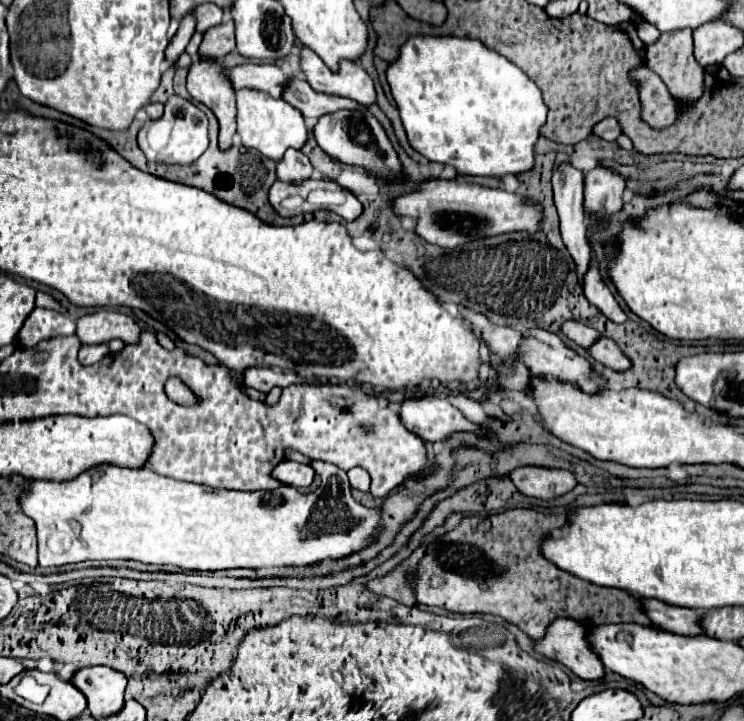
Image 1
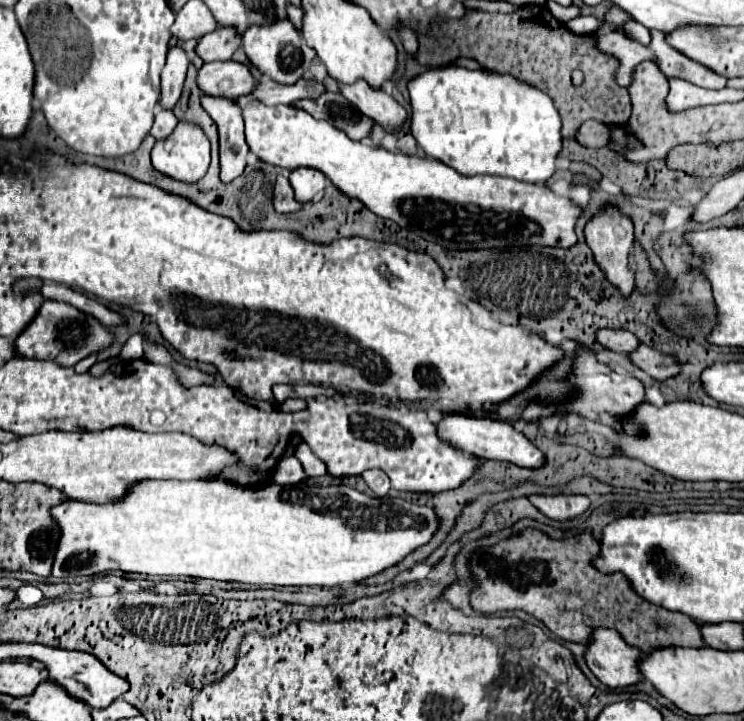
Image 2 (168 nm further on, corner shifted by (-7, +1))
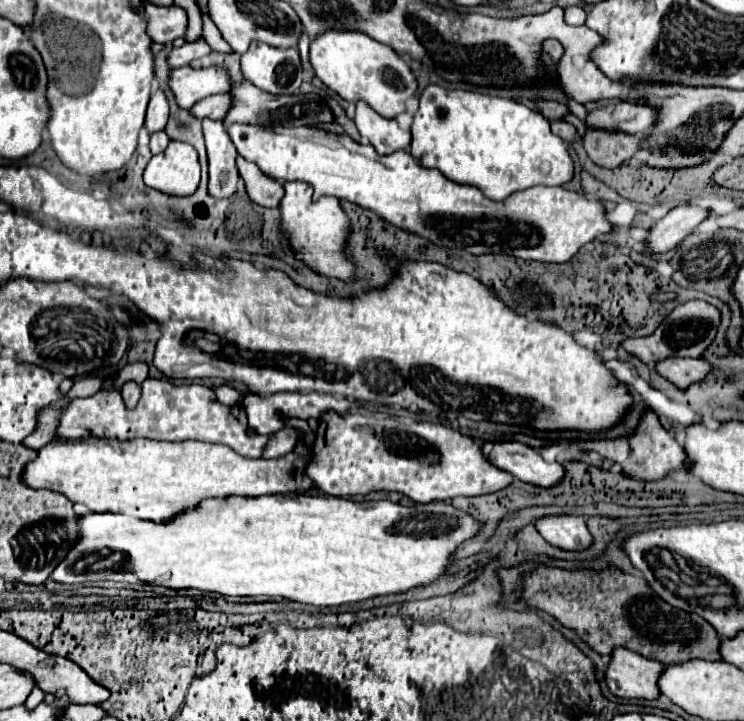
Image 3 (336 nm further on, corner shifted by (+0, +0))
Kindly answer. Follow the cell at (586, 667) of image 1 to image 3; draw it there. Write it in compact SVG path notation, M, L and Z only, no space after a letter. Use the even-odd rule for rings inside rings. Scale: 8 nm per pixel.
M616 648L610 654L606 668L608 688L620 698L658 698L658 674L662 664L640 654L634 654L626 648Z

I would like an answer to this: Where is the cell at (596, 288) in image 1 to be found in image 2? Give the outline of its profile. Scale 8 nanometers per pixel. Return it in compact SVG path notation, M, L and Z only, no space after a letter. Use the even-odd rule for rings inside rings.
M615 207L607 209L605 213L593 217L587 227L585 227L585 237L587 237L587 245L591 247L591 251L595 253L595 261L601 265L601 269L605 271L607 279L621 289L621 293L627 297L633 287L635 287L635 279L631 269L627 267L627 257L629 251L633 247L633 223L629 221L629 217L621 215Z

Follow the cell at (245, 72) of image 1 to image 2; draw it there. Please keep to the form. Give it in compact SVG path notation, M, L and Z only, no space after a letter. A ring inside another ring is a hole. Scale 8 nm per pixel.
M211 61L203 63L197 71L197 85L203 95L237 99L255 89L257 81L249 73L249 67L237 61Z

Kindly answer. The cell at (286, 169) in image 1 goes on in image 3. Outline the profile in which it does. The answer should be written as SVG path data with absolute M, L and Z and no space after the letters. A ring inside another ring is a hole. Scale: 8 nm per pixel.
M284 182L284 198L280 202L280 214L282 214L282 228L286 230L290 244L296 252L296 258L302 260L306 266L310 266L314 272L324 276L334 276L340 280L352 278L352 264L348 256L344 254L346 234L348 234L348 218L342 212L336 198L320 196L320 200L314 200L314 188L306 182Z

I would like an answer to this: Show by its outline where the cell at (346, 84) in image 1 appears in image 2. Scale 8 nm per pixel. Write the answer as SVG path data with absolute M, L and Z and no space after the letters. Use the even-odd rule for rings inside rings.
M357 81L353 85L341 85L341 93L387 133L399 133L403 129L407 111L385 91L369 89L365 81Z

